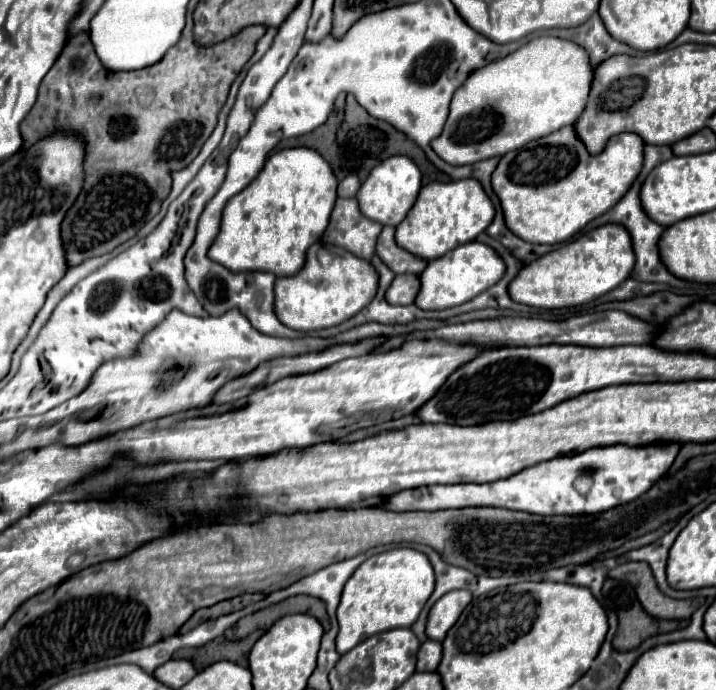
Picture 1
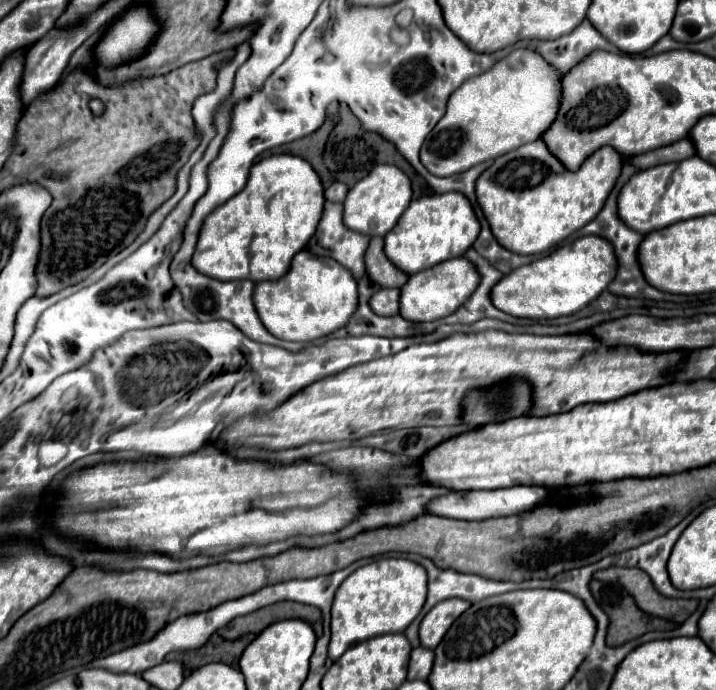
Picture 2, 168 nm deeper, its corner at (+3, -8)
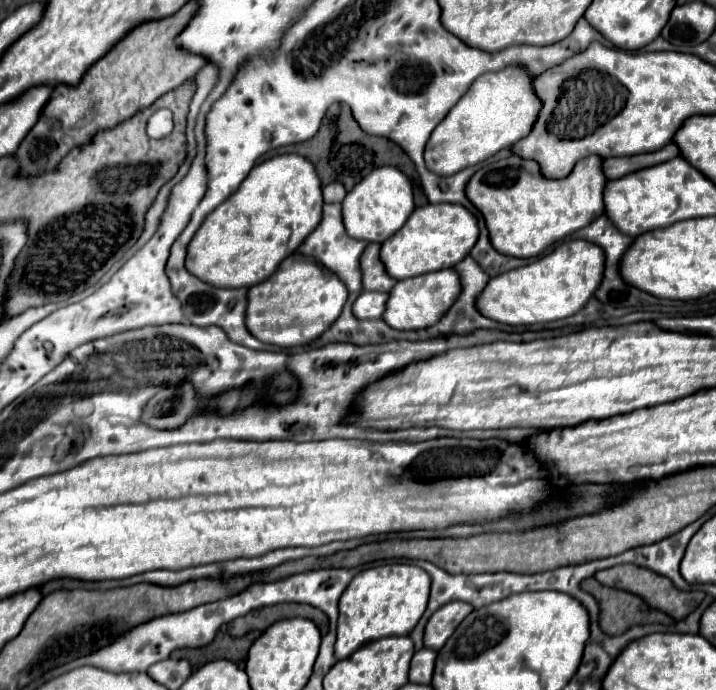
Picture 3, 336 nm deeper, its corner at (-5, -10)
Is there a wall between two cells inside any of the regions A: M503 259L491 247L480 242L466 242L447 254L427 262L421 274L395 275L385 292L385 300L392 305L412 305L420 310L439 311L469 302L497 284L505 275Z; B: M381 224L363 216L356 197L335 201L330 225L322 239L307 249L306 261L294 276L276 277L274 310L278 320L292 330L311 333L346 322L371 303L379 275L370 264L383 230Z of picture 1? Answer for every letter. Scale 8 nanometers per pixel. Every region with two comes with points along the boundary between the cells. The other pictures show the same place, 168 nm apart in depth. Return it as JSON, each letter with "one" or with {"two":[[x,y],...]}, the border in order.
{"A":{"two":[[418,275],[420,287],[414,297],[414,302]]},"B":{"two":[[321,240],[338,247],[343,247],[352,254],[369,261]]}}

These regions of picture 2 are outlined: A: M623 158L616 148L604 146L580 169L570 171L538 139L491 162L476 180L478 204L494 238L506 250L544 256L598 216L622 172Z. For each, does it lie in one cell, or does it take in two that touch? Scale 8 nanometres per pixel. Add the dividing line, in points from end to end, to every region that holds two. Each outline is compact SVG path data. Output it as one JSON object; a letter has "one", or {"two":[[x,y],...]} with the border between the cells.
{"A":"one"}

